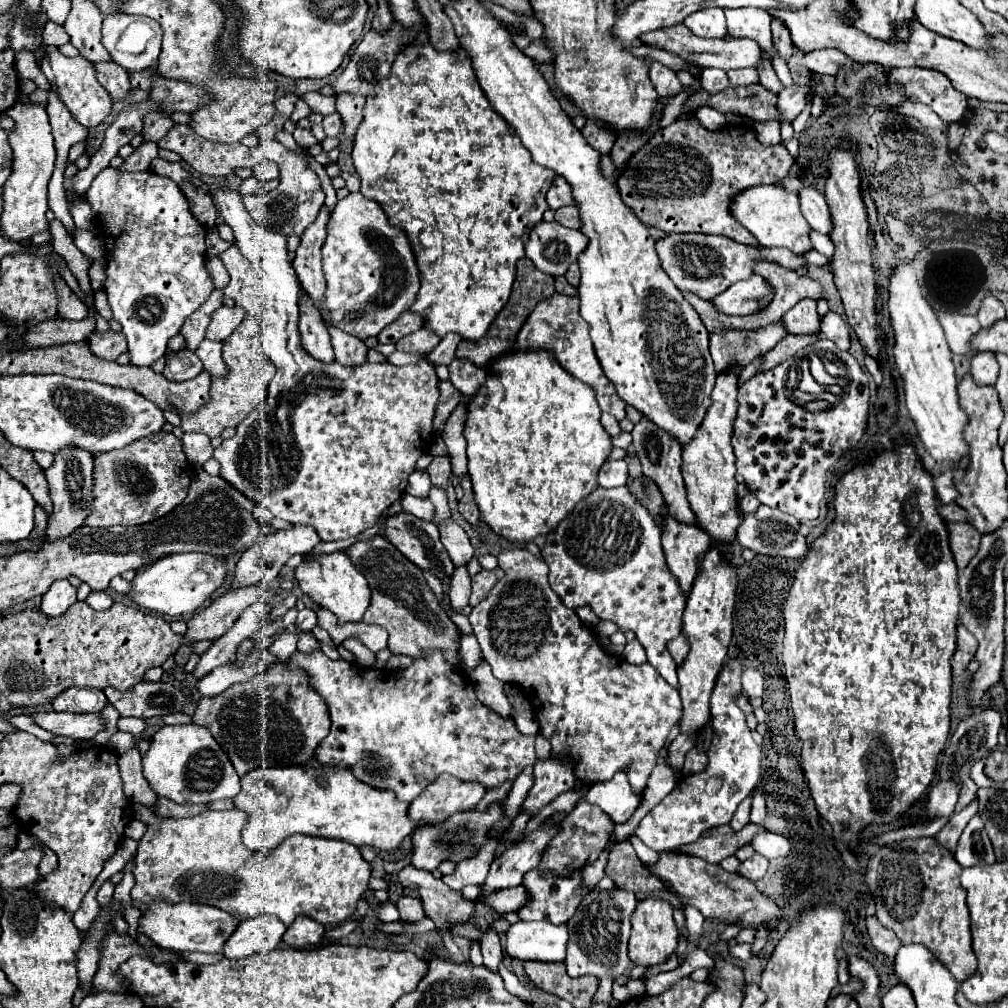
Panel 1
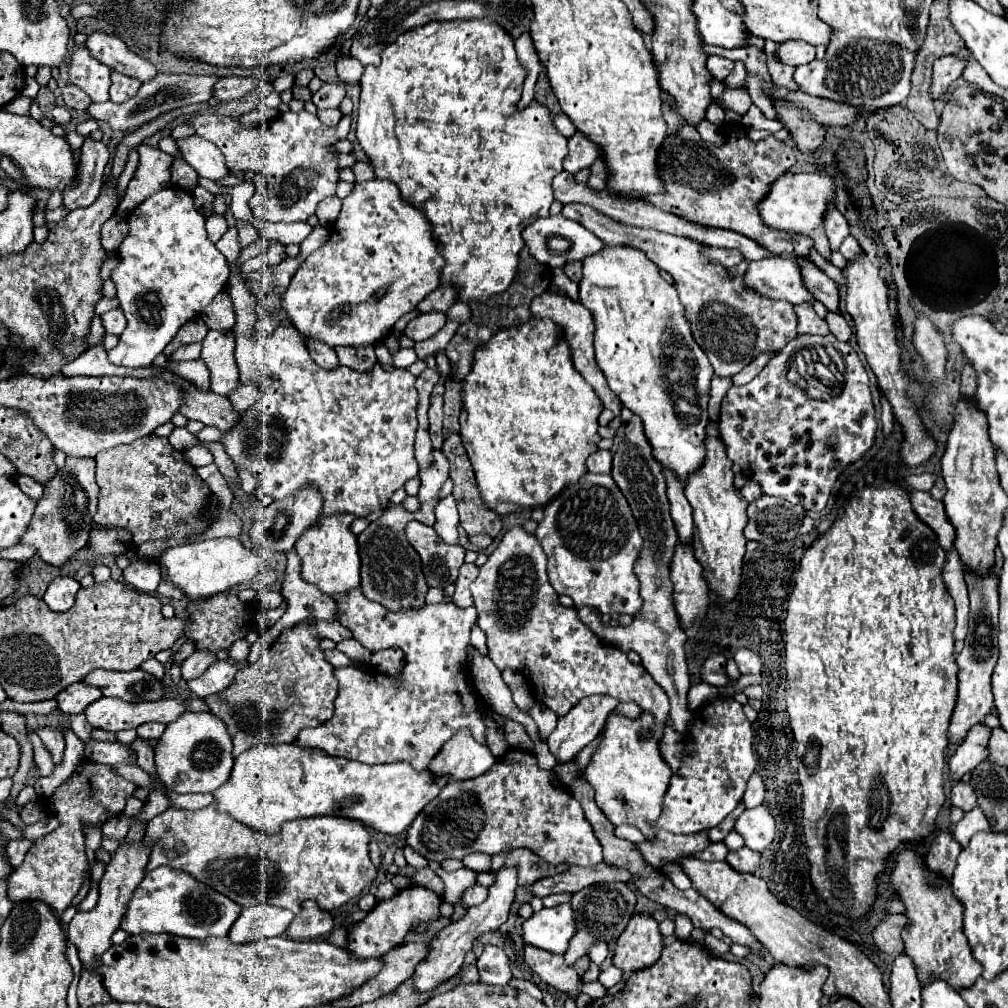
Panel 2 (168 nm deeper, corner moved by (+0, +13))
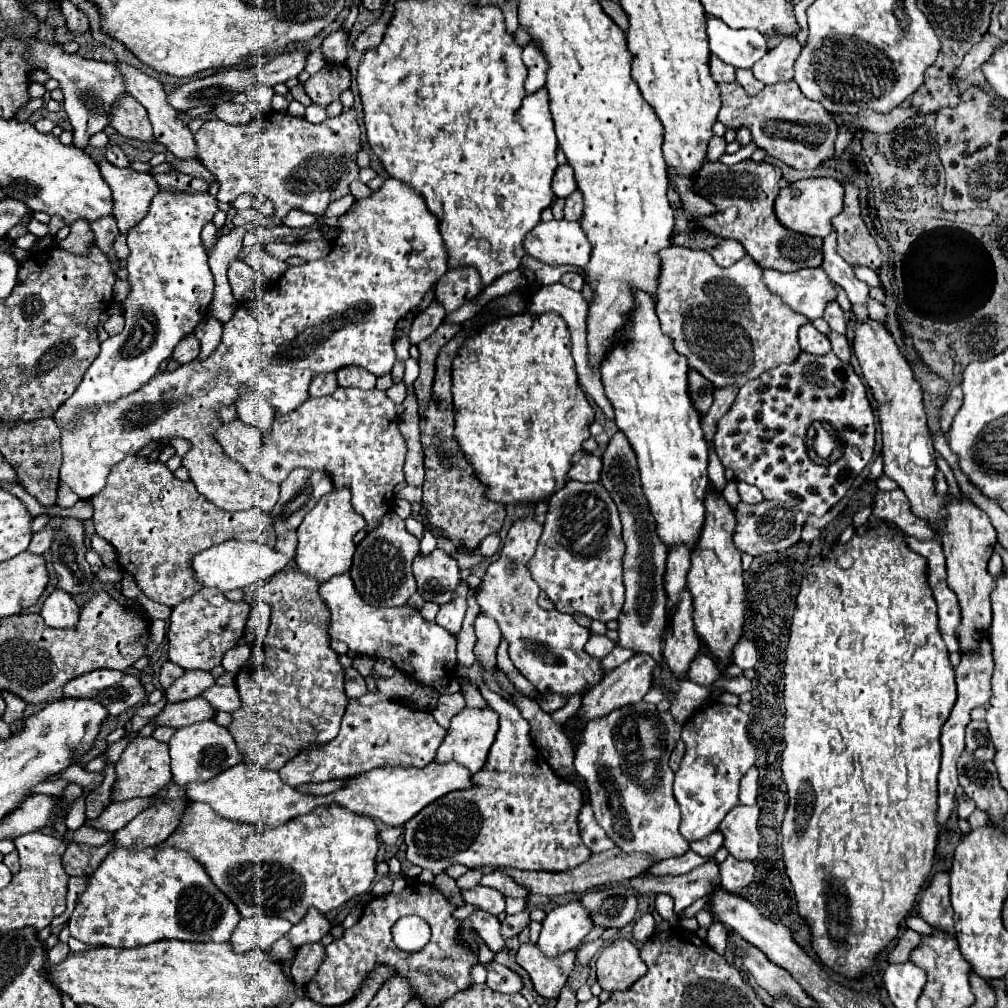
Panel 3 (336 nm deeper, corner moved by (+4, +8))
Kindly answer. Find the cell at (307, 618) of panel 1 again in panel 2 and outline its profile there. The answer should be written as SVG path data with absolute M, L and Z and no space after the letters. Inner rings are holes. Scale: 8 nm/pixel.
M228 656L226 660L216 660L214 666L210 666L210 670L206 670L206 674L202 674L202 678L190 680L188 686L192 692L196 692L198 698L206 698L210 694L216 694L216 692L228 688L232 684L238 668L240 668L240 660L234 660L232 656Z

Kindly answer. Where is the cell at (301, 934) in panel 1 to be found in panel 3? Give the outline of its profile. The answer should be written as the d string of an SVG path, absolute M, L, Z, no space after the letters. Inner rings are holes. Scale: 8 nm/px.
M310 907L306 917L300 923L292 925L286 937L294 947L300 947L306 943L318 943L324 935L328 935L330 927L332 927L330 921L320 911L314 911L314 907Z

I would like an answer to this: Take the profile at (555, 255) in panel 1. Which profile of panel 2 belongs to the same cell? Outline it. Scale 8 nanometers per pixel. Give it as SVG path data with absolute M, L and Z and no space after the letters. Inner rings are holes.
M562 214L548 216L548 218L536 218L530 226L524 228L522 238L524 238L526 246L530 248L530 254L538 262L542 262L542 264L546 264L550 268L564 266L570 260L582 260L588 254L596 254L604 246L604 242L600 238L590 234L590 230L586 230L582 224L578 224L574 220L564 218Z

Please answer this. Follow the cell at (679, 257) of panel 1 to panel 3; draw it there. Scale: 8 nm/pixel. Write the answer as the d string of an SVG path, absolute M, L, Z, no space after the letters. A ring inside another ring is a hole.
M724 239L722 245L718 245L718 247L714 247L714 249L710 251L710 255L712 255L712 259L714 259L720 267L730 267L730 265L734 265L736 261L740 261L740 259L746 255L746 251L744 251L742 243L734 241L734 239Z

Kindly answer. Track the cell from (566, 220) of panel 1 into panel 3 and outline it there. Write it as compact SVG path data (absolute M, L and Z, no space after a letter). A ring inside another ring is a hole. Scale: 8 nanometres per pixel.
M668 247L660 253L662 273L658 283L656 315L664 335L674 343L674 349L686 357L692 369L700 371L716 389L742 387L752 379L758 379L764 371L778 367L780 363L792 363L802 353L798 345L798 329L810 319L798 315L778 295L774 295L762 283L762 267L752 259L744 257L732 267L718 267L710 253L690 247Z

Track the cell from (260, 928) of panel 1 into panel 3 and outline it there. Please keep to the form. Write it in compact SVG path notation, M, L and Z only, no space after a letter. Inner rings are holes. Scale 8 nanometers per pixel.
M256 915L248 919L240 919L236 931L232 933L232 949L238 953L246 953L252 949L268 951L274 941L284 937L290 931L292 923L280 917Z

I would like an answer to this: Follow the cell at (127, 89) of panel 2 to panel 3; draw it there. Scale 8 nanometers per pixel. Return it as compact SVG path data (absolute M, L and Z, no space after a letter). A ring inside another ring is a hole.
M126 95L126 99L122 99L118 103L118 107L112 113L110 125L122 137L138 139L138 141L146 141L146 143L154 141L154 133L152 133L146 109L132 95Z

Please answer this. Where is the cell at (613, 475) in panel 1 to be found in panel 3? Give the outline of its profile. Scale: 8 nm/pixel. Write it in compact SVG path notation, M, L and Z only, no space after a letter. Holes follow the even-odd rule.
M584 455L576 465L572 465L568 479L574 481L600 481L600 471L602 471L602 459L598 455Z

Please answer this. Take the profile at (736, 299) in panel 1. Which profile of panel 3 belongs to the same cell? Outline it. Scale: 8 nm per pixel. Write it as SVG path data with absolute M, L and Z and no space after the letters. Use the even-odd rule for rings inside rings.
M764 269L764 283L768 289L786 303L806 315L808 319L818 319L824 315L826 303L836 301L836 285L834 281L818 269L800 269L794 273L780 273L774 269Z

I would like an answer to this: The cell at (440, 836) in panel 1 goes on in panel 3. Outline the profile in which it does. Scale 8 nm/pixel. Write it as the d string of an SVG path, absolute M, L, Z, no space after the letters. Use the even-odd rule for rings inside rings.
M488 687L480 689L486 703L500 713L500 729L496 733L496 741L490 747L486 765L482 771L474 775L474 787L454 791L424 807L410 823L404 827L404 841L408 845L406 859L412 865L432 871L440 875L446 867L460 863L466 867L480 867L480 865L502 865L514 867L524 871L566 871L578 867L590 857L590 849L582 843L578 833L578 811L582 807L582 791L554 775L552 767L546 763L544 755L534 747L528 735L528 721L518 713L514 705L504 701L500 695L488 691Z

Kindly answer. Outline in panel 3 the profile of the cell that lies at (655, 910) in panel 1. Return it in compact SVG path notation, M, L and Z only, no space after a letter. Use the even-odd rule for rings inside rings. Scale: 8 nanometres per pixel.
M616 939L604 947L596 961L596 977L604 991L626 991L646 973L640 949L630 939Z

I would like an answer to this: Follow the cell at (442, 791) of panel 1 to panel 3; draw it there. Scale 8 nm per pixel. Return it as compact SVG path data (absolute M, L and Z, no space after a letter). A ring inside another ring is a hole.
M464 707L458 715L452 717L450 721L450 729L442 741L442 745L438 747L436 753L436 761L438 763L448 763L448 761L458 761L464 767L470 769L470 773L478 773L482 769L482 765L486 763L488 757L488 749L494 743L498 731L498 713L492 711L492 707Z

